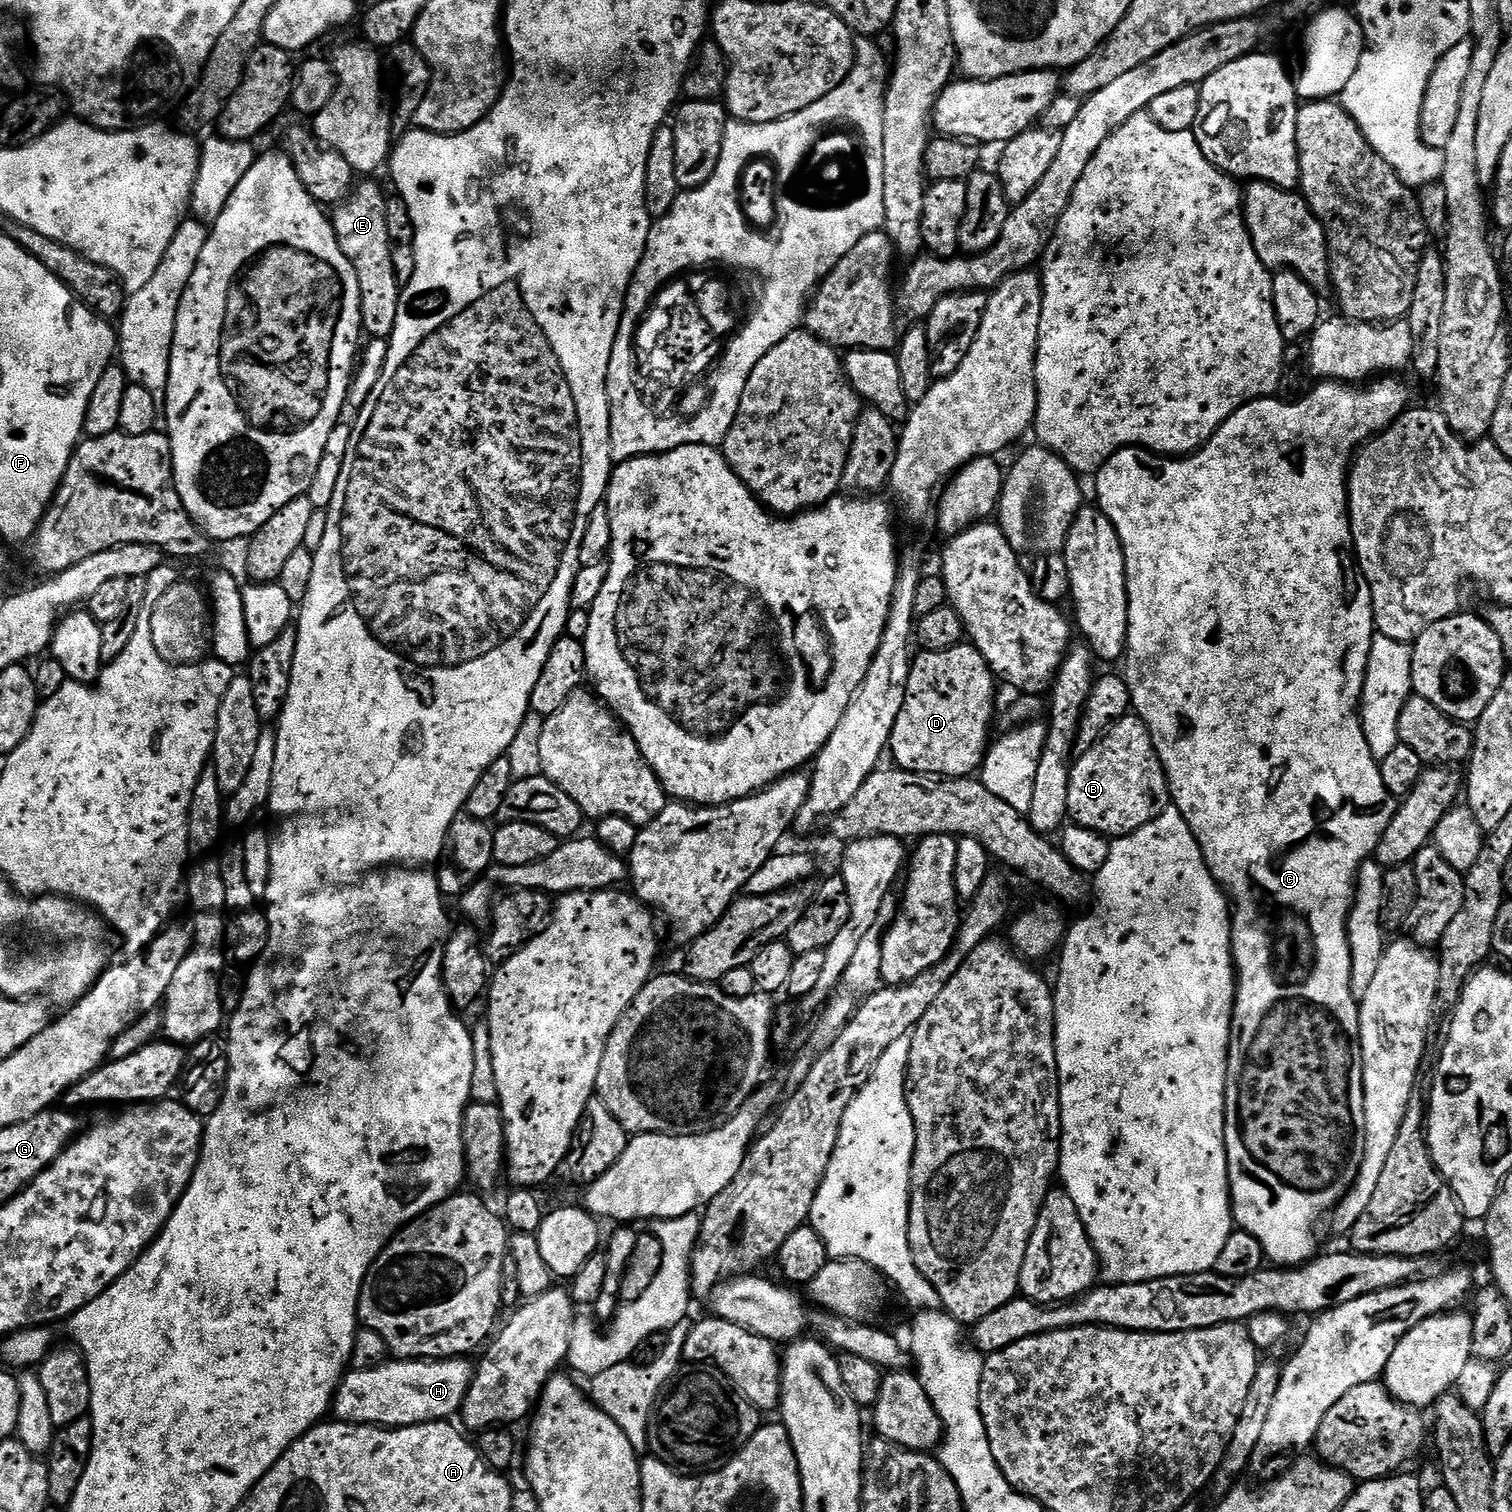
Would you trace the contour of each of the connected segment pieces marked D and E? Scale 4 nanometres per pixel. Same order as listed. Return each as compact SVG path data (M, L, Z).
M961 642L958 647L941 652L921 651L919 655L913 659L906 686L906 698L894 722L890 756L892 752L897 769L907 772L919 772L933 778L971 777L979 769L990 744L988 731L992 728L992 712L997 711L998 684L994 679L994 673L982 658L982 654L968 642Z
M375 179L365 180L368 180L365 184L360 182L353 187L348 199L331 213L330 219L346 258L350 258L358 274L363 331L384 342L396 329L402 285L398 282L394 270L390 230L386 228L388 196L372 181Z

